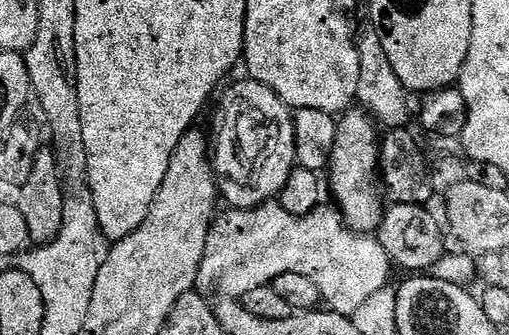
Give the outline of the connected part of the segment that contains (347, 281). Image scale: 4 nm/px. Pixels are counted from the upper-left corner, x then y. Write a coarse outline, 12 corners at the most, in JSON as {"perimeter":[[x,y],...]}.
{"perimeter":[[323,207],[216,216],[194,288],[221,301],[295,274],[350,317],[384,252]]}

